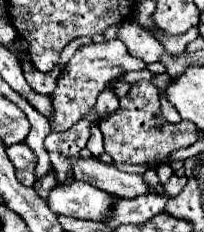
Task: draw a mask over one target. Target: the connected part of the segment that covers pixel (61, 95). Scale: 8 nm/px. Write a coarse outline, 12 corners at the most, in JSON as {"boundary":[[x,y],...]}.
{"boundary":[[121,39],[79,47],[49,95],[51,131],[93,109],[123,71],[145,69]]}

